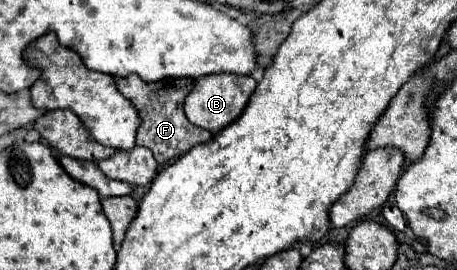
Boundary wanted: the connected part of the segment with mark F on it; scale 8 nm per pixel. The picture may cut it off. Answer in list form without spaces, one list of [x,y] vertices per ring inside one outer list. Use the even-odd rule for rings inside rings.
[[[127,76],[117,80],[117,90],[127,100],[133,102],[141,118],[141,126],[137,128],[137,146],[149,146],[149,150],[153,150],[155,160],[161,166],[183,156],[191,146],[209,142],[213,136],[203,128],[195,128],[183,112],[183,100],[191,92],[191,88],[193,88],[193,80],[189,78],[173,78],[173,84],[171,80],[159,80],[157,84],[155,82],[147,84],[139,76]]]

